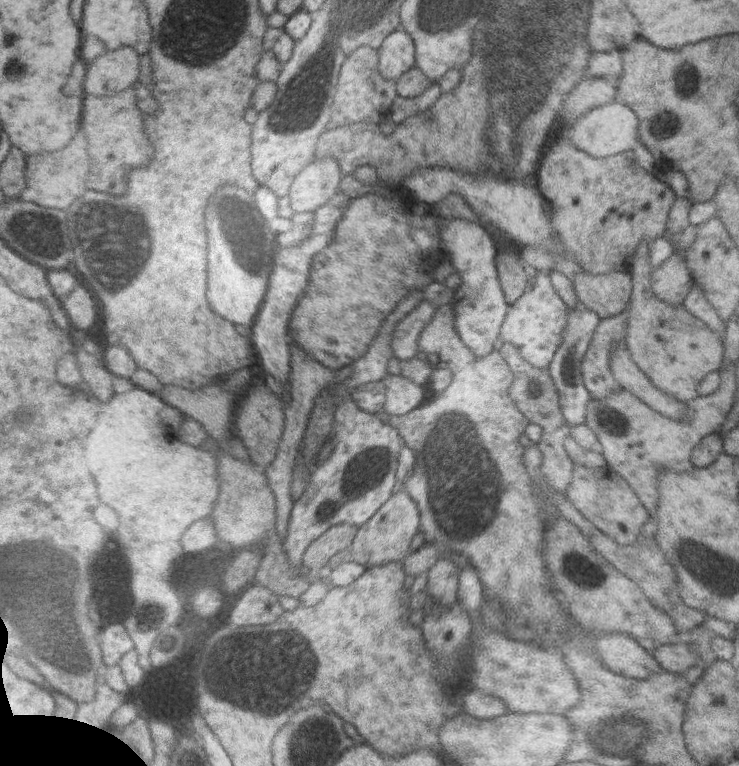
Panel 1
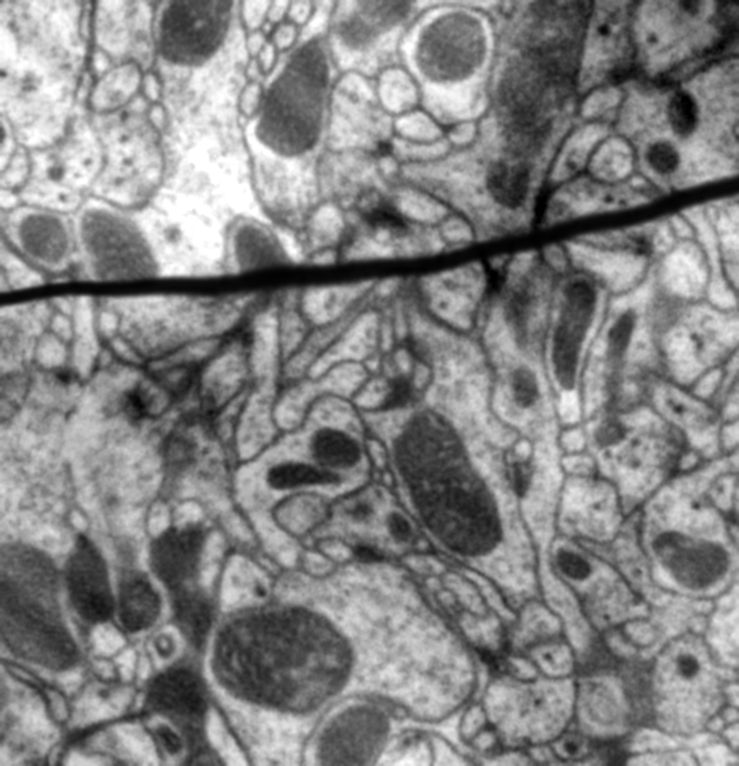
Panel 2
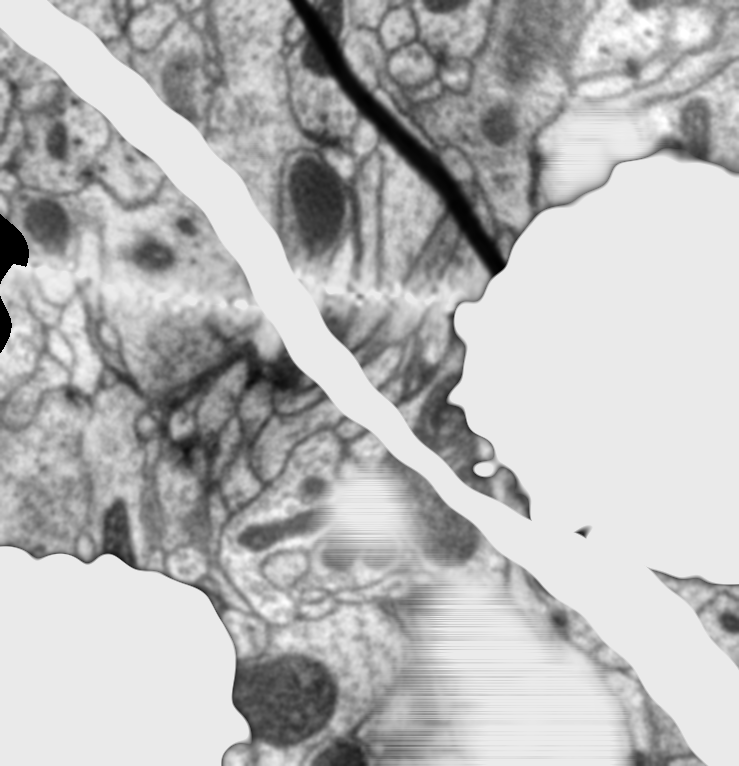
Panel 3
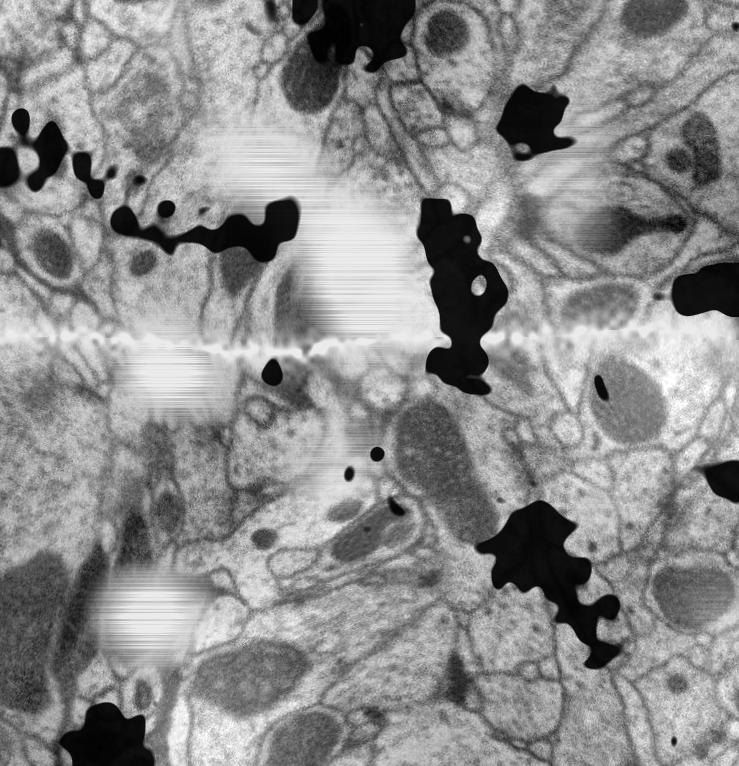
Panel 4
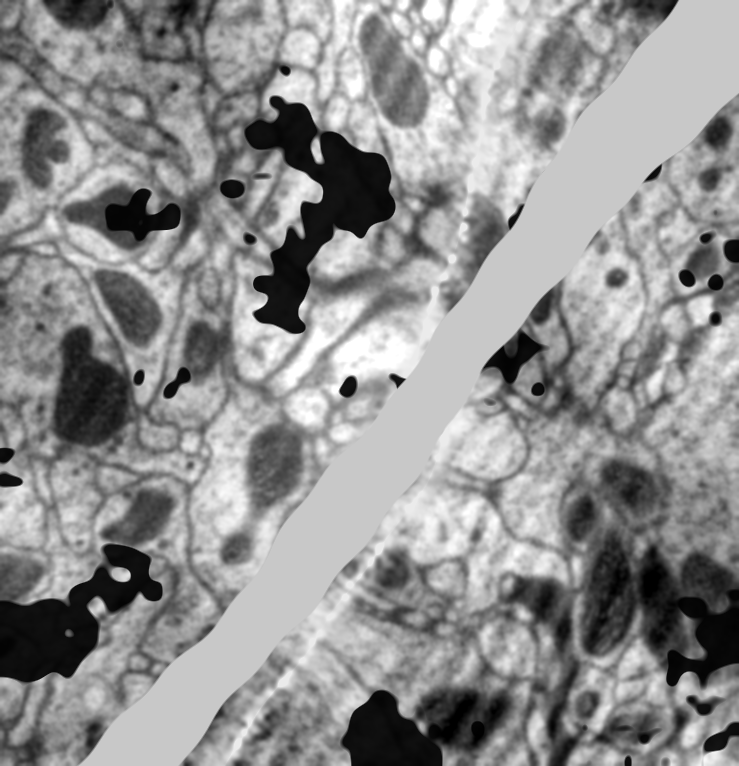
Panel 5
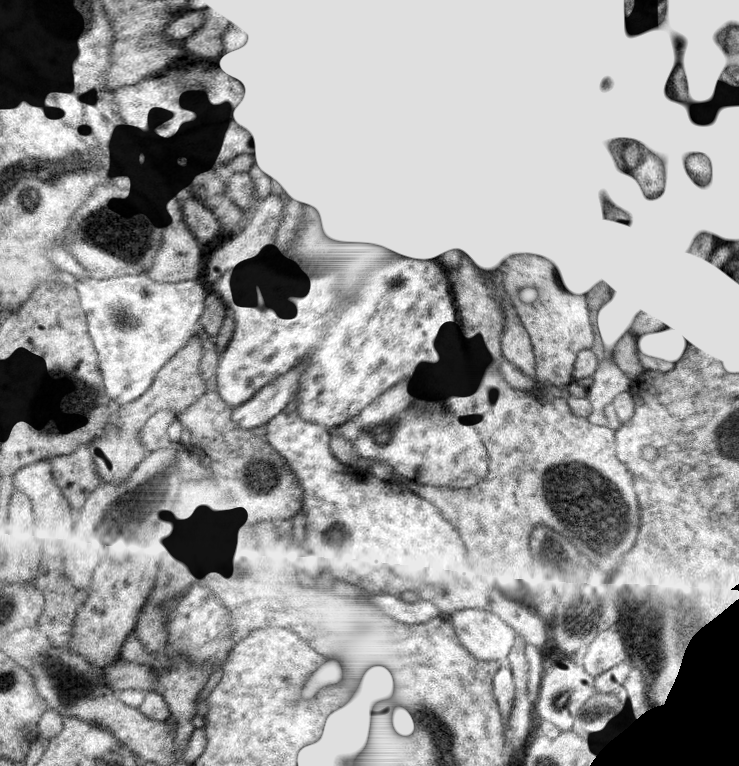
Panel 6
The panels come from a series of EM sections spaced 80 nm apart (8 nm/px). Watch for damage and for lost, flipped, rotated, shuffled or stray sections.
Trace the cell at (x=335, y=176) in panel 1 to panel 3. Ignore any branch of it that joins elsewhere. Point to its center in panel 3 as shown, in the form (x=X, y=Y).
(x=362, y=141)

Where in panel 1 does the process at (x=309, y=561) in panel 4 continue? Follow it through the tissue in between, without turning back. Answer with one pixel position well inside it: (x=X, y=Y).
(x=320, y=552)

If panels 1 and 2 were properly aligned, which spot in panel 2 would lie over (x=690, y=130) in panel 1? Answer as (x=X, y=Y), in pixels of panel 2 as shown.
(x=692, y=159)

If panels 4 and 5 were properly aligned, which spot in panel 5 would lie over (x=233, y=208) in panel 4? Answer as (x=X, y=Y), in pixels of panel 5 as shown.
(x=492, y=205)

